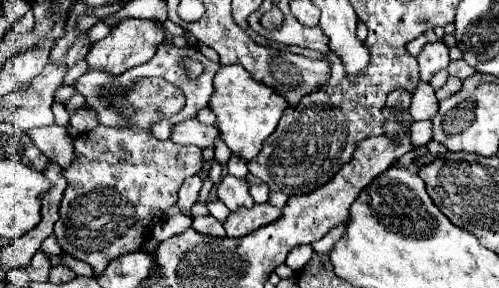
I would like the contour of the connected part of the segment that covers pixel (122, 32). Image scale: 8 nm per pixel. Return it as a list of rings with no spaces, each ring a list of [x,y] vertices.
[[[124,18],[116,24],[116,28],[112,28],[112,32],[94,42],[86,60],[88,60],[88,68],[102,68],[110,74],[122,74],[134,66],[146,64],[152,60],[156,46],[164,40],[164,30],[158,28],[158,24],[154,20],[140,20],[140,18]]]

